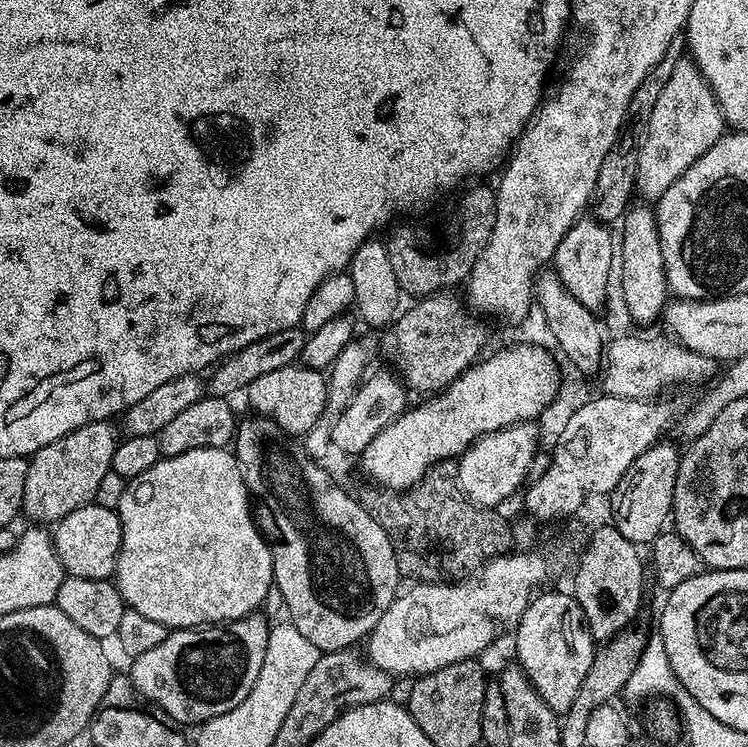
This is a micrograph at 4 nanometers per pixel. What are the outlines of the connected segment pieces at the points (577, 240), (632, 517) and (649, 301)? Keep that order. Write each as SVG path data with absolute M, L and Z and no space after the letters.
M581 218L558 242L554 257L554 271L562 286L582 306L600 310L604 304L604 295L608 292L608 279L614 276L614 236L607 227L595 218Z
M657 442L651 444L645 452L638 454L638 458L622 474L618 486L610 494L612 500L612 527L618 529L622 538L637 546L651 545L652 541L665 531L672 515L674 502L674 486L678 478L681 449L676 449L672 444Z
M651 207L635 208L625 212L622 217L624 237L618 240L618 280L620 276L620 292L624 295L629 314L640 324L652 324L661 319L670 300L670 289L664 273L656 213Z

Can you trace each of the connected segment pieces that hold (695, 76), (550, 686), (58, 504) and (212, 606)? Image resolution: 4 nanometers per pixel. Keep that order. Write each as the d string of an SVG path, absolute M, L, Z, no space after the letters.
M677 59L674 74L670 74L670 82L662 86L662 94L658 94L658 102L654 102L654 110L646 122L646 128L648 133L642 136L639 145L636 192L644 195L648 202L655 202L726 132L726 121L720 113L720 103L691 59Z
M543 592L533 595L515 625L516 656L520 659L517 660L519 668L528 675L542 702L546 702L550 710L563 714L574 706L574 698L578 698L578 690L590 670L597 645L575 595Z
M111 419L90 422L70 434L58 438L56 442L50 442L50 446L42 446L30 457L26 470L26 490L22 509L23 515L25 517L28 515L32 519L29 521L40 526L48 526L62 519L66 514L70 514L70 510L78 510L84 504L91 504L95 501L99 483L112 470L112 459L118 443L116 428L112 424L115 423Z
M199 448L186 450L186 454L161 458L154 466L150 466L150 470L146 470L146 474L138 474L138 478L125 483L124 493L115 510L120 516L122 526L122 546L116 559L114 573L116 589L122 594L127 607L138 610L138 614L146 614L146 618L154 618L154 622L162 622L169 630L219 626L241 620L244 616L253 615L259 609L256 607L267 598L268 591L273 591L272 550L269 541L264 541L263 534L256 529L258 521L254 515L254 504L250 499L248 484L244 481L240 463L228 448Z

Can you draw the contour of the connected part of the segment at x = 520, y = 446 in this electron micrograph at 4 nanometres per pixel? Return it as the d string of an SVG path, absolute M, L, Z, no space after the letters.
M532 422L512 424L508 428L486 434L475 440L464 451L463 456L459 457L457 464L460 465L457 466L456 472L454 471L454 476L460 491L472 503L495 509L500 506L496 504L510 499L516 491L521 491L525 483L524 475L536 456L536 426Z

